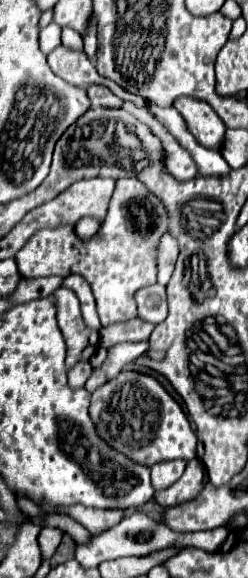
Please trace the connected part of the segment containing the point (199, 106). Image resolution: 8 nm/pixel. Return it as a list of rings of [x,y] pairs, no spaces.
[[[176,98],[174,108],[182,114],[188,130],[204,148],[220,150],[226,126],[212,106],[208,106],[208,102],[196,98]]]

